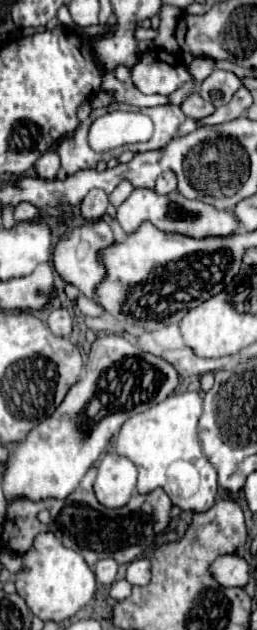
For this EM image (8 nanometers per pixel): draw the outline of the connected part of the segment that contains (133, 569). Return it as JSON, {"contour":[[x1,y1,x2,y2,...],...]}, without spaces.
{"contour":[[137,558,127,566,127,582,145,586,151,580,151,564,147,558]]}

